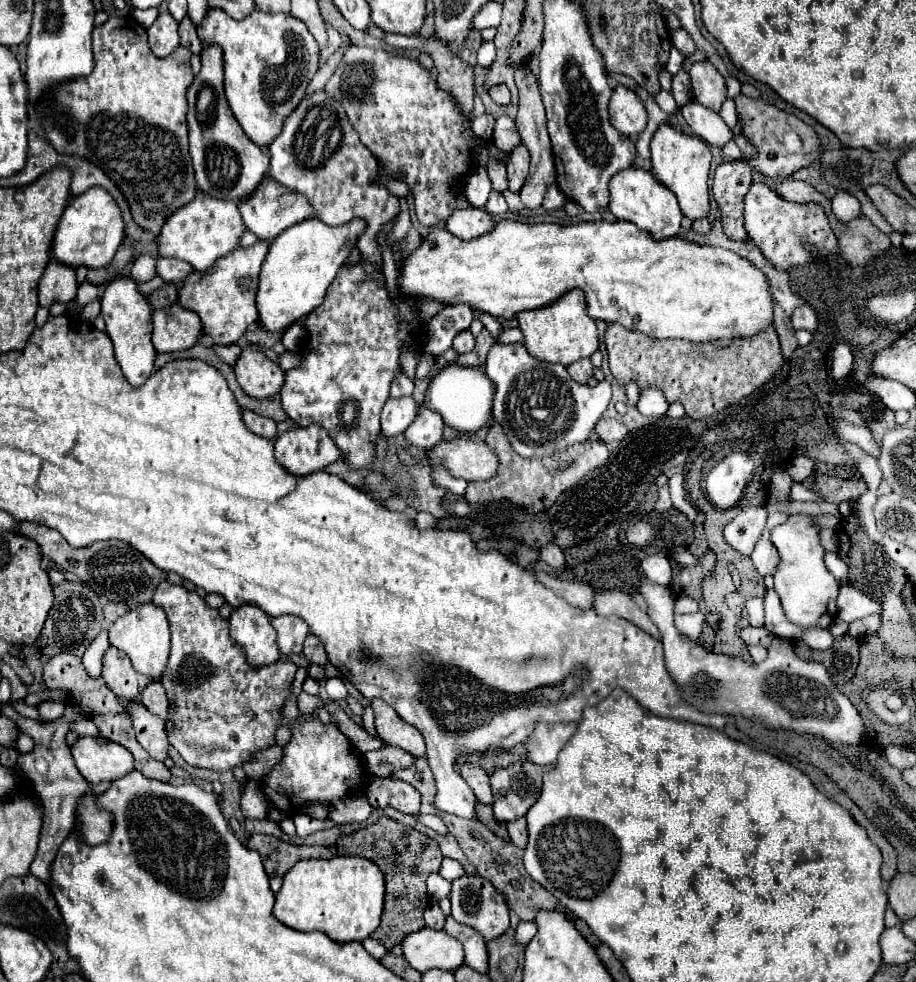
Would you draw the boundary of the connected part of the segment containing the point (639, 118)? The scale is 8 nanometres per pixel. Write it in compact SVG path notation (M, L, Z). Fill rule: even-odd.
M617 86L609 102L609 120L619 134L627 138L635 138L645 128L647 114L633 90L625 86Z

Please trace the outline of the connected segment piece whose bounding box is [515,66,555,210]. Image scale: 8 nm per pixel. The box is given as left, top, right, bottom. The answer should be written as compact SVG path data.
M519 66L515 70L515 82L517 82L517 88L519 88L519 96L521 96L515 124L517 124L517 132L521 136L521 144L529 150L529 156L531 156L531 170L529 170L529 176L527 176L519 194L521 194L521 202L525 204L525 208L535 210L535 208L541 206L543 194L547 192L547 188L551 184L555 184L555 158L553 158L553 152L551 152L551 140L549 140L547 126L545 126L547 124L545 108L543 108L543 102L541 102L541 96L539 96L535 76L525 66Z

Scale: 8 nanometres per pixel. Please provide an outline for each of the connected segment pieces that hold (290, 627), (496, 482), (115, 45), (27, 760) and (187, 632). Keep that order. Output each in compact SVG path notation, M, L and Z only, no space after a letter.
M283 614L277 618L271 618L271 624L277 632L277 646L281 654L299 654L303 650L305 636L309 634L309 626L303 618Z
M495 422L493 428L489 430L487 438L485 438L487 446L491 450L495 450L497 458L499 458L499 468L497 468L497 474L489 480L483 480L483 482L469 482L467 486L467 492L465 492L465 498L473 504L473 506L485 506L489 502L495 502L495 500L509 500L517 506L525 506L529 508L531 512L541 512L545 508L549 508L557 496L561 492L565 492L567 488L575 486L589 470L597 468L597 466L603 466L609 458L609 450L605 446L605 442L601 440L587 440L583 444L575 444L571 446L567 452L559 454L559 456L551 456L547 460L529 460L525 462L509 444L503 428Z
M125 16L125 18L109 18L105 24L97 26L93 30L93 54L95 54L95 68L89 76L83 76L83 78L73 78L73 80L65 80L65 82L59 82L55 84L53 88L49 88L41 98L39 102L33 106L33 114L41 120L41 126L47 134L47 140L53 144L55 150L59 150L61 154L75 154L75 156L83 156L87 158L91 164L99 166L107 176L111 176L111 180L123 190L125 198L129 200L131 204L131 212L133 212L133 218L135 222L145 228L145 230L151 230L155 236L159 234L159 228L163 226L163 220L175 212L175 208L181 208L183 204L191 202L195 192L197 192L197 184L195 184L195 176L193 176L193 166L191 166L191 158L189 158L189 150L187 150L187 120L185 120L185 114L187 114L187 100L185 100L185 92L187 88L191 86L191 80L193 80L193 72L191 72L191 52L183 46L179 46L175 52L171 52L171 56L167 58L157 58L155 54L151 54L151 48L147 44L147 30L143 26L139 26L133 18Z
M77 702L67 704L63 716L53 720L53 722L37 722L37 720L31 720L31 718L23 718L11 708L11 704L5 704L1 708L1 712L5 716L9 716L11 720L15 720L19 724L21 732L31 736L33 742L35 742L33 752L29 752L27 756L19 756L17 768L19 768L21 776L27 778L33 784L33 788L37 790L37 794L41 796L41 802L43 802L45 816L43 816L43 828L41 828L41 838L39 838L39 850L37 850L37 856L31 864L31 874L37 876L39 880L47 882L49 880L49 864L55 858L59 844L67 838L67 834L73 828L73 822L75 822L73 816L75 816L77 800L89 788L87 780L79 774L79 770L75 766L70 748L65 741L65 734L71 730L71 726L75 722L91 720L93 716L91 716L91 712L85 712L83 708L79 708Z
M165 580L155 590L153 602L163 606L171 626L171 654L161 684L165 686L171 704L171 716L165 722L169 742L181 758L191 766L229 770L241 766L253 752L275 744L275 730L281 720L279 708L289 694L297 666L293 662L277 660L275 664L269 664L269 668L251 668L247 660L243 660L243 650L229 638L229 624L215 608L209 608L197 592L189 592L185 586L175 586Z

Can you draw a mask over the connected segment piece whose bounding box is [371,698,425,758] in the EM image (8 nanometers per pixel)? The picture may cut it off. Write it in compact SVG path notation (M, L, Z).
M375 698L371 702L371 708L375 712L377 734L385 744L403 748L405 752L413 754L415 758L425 756L425 742L417 728L413 728L411 724L401 720L397 716L397 712L387 702L383 702L379 698Z

